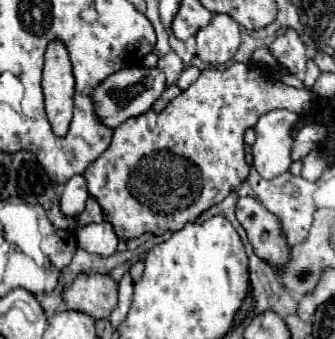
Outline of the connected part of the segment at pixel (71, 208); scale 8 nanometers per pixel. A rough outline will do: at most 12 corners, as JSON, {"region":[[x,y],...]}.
{"region":[[73,176],[61,194],[61,212],[77,218],[89,198],[87,182]]}

